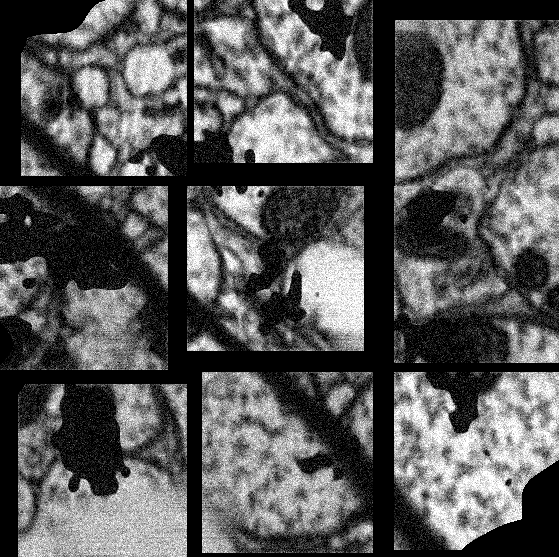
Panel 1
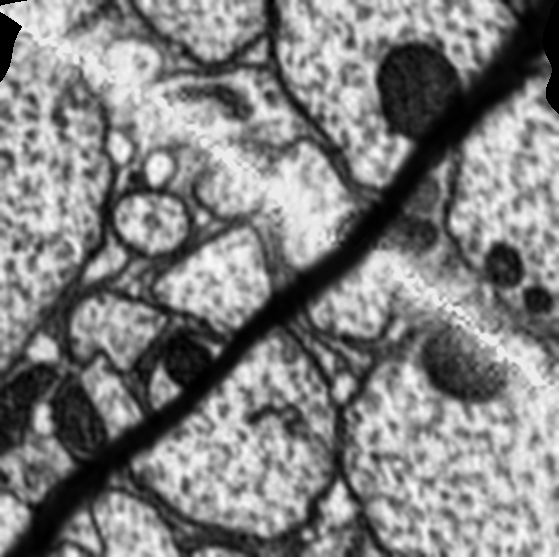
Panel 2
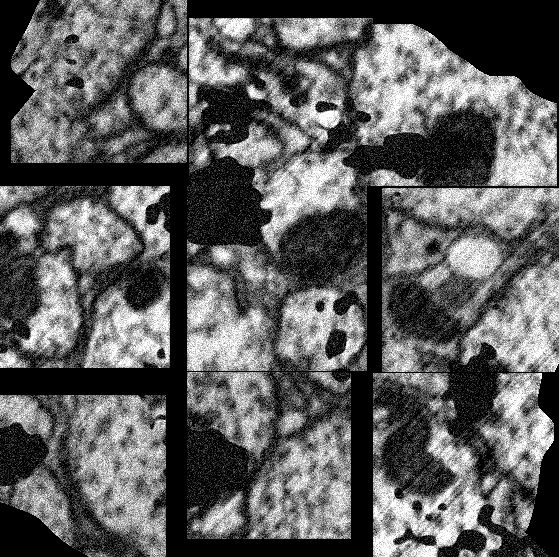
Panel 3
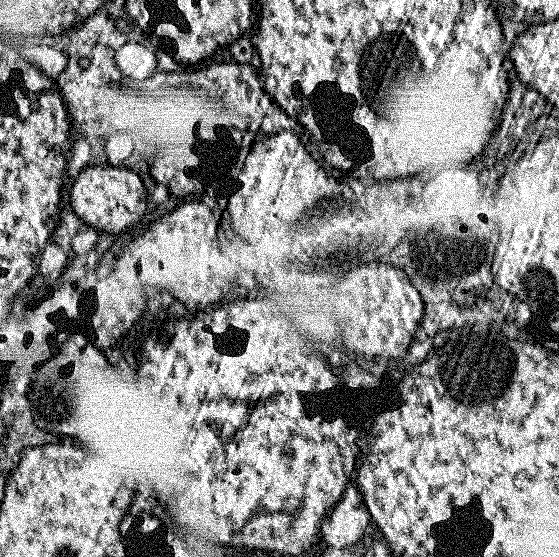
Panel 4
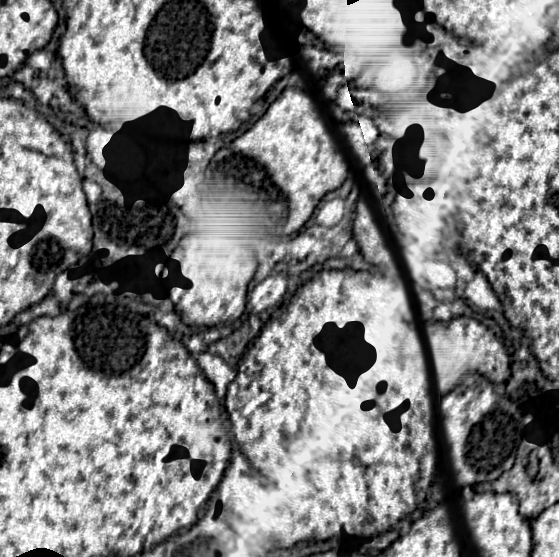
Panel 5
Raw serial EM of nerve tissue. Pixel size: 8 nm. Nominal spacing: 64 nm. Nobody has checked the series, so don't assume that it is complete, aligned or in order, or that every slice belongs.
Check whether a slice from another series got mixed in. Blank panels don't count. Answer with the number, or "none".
none

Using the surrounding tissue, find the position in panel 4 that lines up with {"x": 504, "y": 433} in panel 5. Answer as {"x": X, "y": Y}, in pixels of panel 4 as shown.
{"x": 43, "y": 393}

